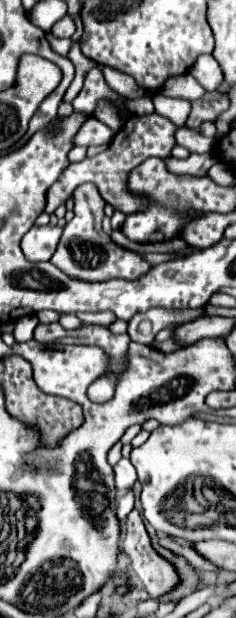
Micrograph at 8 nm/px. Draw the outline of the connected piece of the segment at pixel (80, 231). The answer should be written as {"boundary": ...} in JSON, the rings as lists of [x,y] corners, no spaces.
{"boundary":[[[92,183],[80,185],[74,191],[74,219],[66,223],[58,249],[50,261],[62,271],[66,271],[70,277],[88,281],[134,280],[142,273],[148,273],[152,265],[146,259],[142,259],[142,255],[128,251],[124,247],[116,247],[116,243],[112,243],[112,239],[102,231],[102,217],[104,217],[102,209],[104,209],[104,199],[96,191],[96,186]]]}

